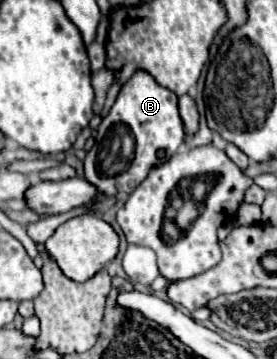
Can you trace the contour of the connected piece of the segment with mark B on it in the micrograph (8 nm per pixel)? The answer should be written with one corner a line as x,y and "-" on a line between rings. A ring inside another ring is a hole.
139,70
121,88
109,114
101,120
95,146
93,150
87,152
83,160
85,164
83,178
89,184
93,184
101,194
107,196
117,196
123,192
129,194
133,192
133,188
137,188
137,184
141,184
141,180
145,180
153,166
163,164
175,154
183,138
185,130
177,108
177,96
171,90
159,86
153,80
153,76
-
125,138
133,140
131,154
123,154

